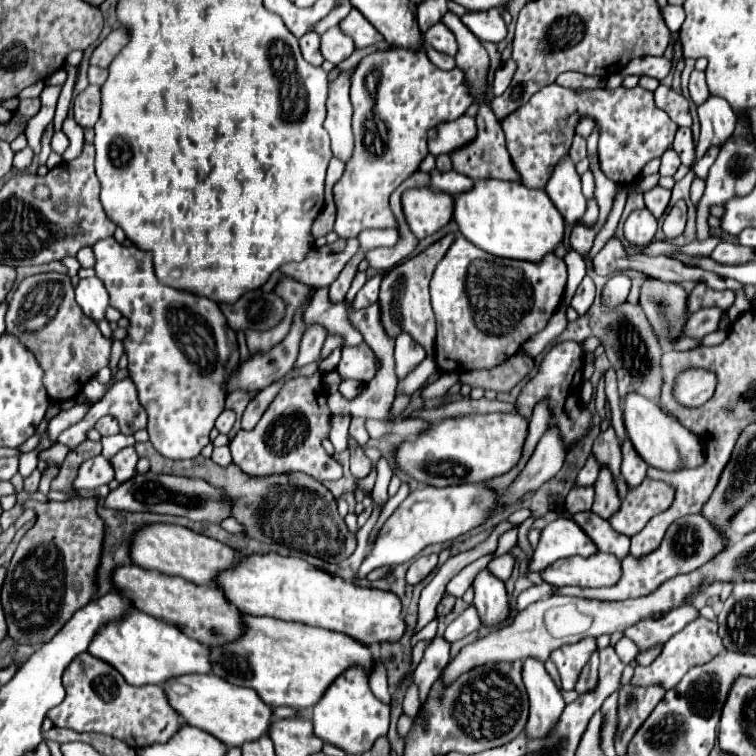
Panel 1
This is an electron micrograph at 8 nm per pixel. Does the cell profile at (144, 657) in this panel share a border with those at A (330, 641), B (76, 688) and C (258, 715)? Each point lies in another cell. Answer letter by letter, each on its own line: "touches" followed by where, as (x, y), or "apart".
A: touches (209, 662)
B: touches (120, 672)
C: touches (187, 674)

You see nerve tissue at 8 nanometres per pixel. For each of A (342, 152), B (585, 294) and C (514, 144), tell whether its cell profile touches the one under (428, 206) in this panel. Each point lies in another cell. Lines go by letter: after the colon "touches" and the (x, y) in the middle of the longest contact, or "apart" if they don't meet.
A: apart
B: apart
C: apart

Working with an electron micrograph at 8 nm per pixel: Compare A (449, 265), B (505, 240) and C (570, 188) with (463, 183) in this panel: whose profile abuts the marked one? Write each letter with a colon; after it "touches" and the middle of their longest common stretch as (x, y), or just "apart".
A: apart
B: touches (465, 190)
C: apart

